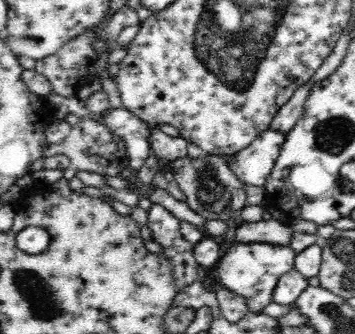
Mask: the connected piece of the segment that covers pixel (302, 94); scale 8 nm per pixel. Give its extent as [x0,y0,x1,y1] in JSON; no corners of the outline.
[270,80,314,133]

